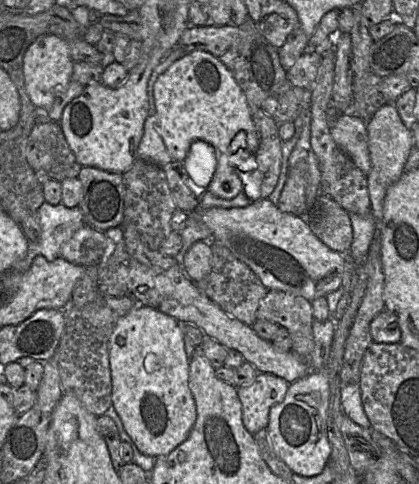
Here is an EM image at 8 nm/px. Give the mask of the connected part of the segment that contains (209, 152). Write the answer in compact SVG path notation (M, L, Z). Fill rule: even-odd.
M194 141L182 162L188 175L202 187L207 187L216 168L216 156L213 147L204 141Z

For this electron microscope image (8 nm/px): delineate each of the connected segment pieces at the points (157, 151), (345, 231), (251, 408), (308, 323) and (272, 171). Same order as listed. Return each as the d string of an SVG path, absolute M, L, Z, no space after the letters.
M150 114L144 123L142 139L139 143L138 159L143 159L157 164L160 167L173 161L160 133L157 131L158 118L156 114Z
M318 195L316 203L307 213L312 232L330 249L350 251L353 232L349 213L326 195Z
M258 372L249 384L237 388L242 423L250 434L267 427L271 407L283 401L288 387L284 379Z
M269 290L261 300L256 317L286 328L292 339L291 351L309 365L314 348L312 301L288 292Z
M260 108L253 115L259 145L255 153L257 168L251 172L243 190L251 201L268 198L274 190L281 169L282 140L273 117Z

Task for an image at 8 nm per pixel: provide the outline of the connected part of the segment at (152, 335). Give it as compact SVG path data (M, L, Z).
M137 305L118 319L109 339L112 407L138 450L152 457L168 455L183 443L197 417L189 388L185 323L151 307Z

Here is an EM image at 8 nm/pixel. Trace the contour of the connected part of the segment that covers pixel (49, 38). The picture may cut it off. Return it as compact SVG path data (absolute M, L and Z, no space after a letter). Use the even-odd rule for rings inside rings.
M47 34L39 36L26 50L23 58L23 74L26 92L36 108L48 111L56 93L64 90L72 81L74 61L70 55L69 41Z

